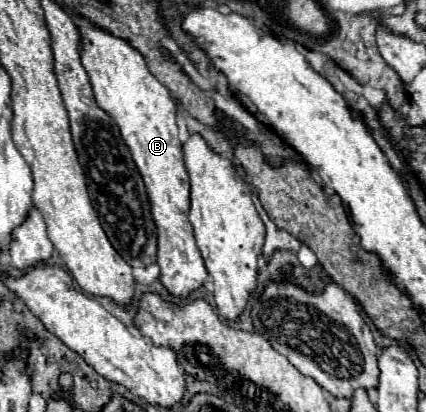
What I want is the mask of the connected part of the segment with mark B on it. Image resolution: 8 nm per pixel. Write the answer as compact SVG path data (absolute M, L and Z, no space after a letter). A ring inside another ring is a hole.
M74 16L78 32L80 32L80 56L82 56L82 66L86 68L92 88L94 88L94 98L96 104L116 120L120 134L126 142L126 146L132 152L132 158L140 170L140 176L144 180L150 204L152 204L152 216L156 222L156 230L158 230L158 264L160 264L160 280L162 284L176 296L186 298L192 290L196 290L198 286L202 286L208 278L208 272L204 268L204 260L200 256L200 250L196 248L196 240L194 240L194 232L192 232L192 224L188 220L188 212L190 212L190 178L188 172L184 168L184 160L182 160L182 144L178 140L178 126L176 126L176 104L174 98L170 94L170 90L160 84L160 80L156 80L156 76L152 76L152 72L148 70L148 64L144 60L144 56L140 52L136 52L136 48L132 48L132 44L128 44L128 40L112 36L110 32L104 32L102 28L92 28L92 24L88 24L88 20L80 20L80 16Z

